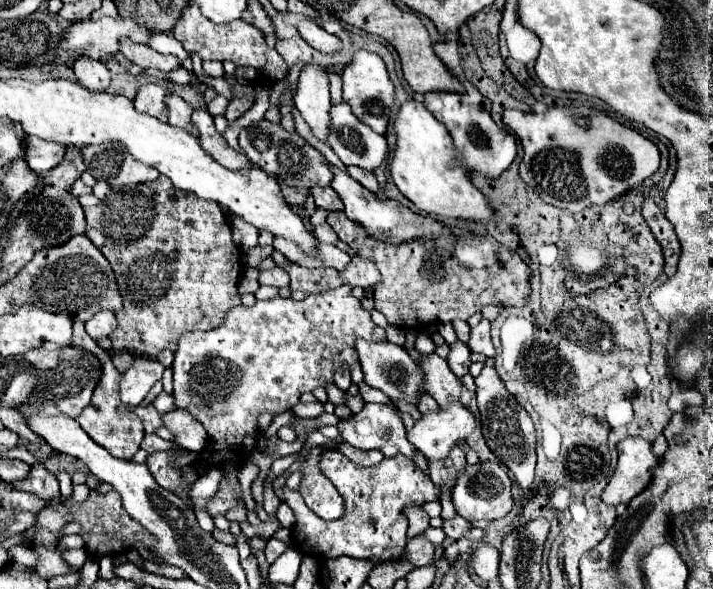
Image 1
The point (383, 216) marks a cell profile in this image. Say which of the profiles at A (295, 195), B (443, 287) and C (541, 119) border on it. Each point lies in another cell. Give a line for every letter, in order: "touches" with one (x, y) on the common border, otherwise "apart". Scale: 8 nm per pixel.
A: apart
B: touches (388, 241)
C: apart

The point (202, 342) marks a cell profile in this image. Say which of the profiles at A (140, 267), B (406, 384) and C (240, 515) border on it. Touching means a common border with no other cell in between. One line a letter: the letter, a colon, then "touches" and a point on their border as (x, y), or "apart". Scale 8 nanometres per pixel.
A: touches (206, 330)
B: touches (366, 340)
C: touches (232, 507)

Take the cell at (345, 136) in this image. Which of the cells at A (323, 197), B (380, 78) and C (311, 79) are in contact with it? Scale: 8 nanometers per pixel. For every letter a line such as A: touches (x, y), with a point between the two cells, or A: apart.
A: apart
B: touches (361, 120)
C: touches (329, 125)

